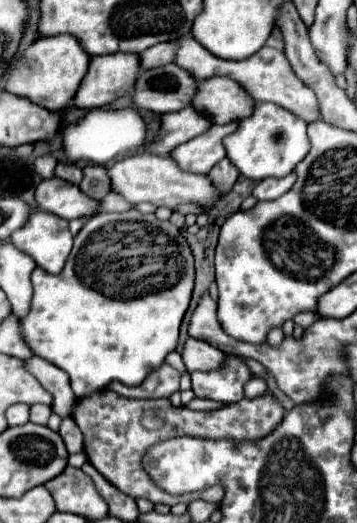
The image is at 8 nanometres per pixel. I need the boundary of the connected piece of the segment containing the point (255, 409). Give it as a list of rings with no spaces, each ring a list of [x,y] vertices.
[[[99,390],[77,400],[77,404],[71,410],[73,422],[83,432],[83,450],[89,462],[105,478],[109,478],[111,484],[115,484],[121,492],[133,498],[147,498],[153,504],[169,504],[169,506],[175,506],[179,502],[189,504],[199,498],[207,502],[219,503],[225,492],[221,486],[209,486],[201,492],[189,492],[189,494],[179,494],[179,496],[165,492],[151,480],[151,476],[143,470],[143,464],[141,464],[145,452],[151,446],[155,446],[161,440],[169,440],[177,436],[193,436],[193,438],[205,438],[205,440],[229,438],[233,442],[245,442],[245,440],[257,442],[269,436],[281,424],[283,416],[285,416],[285,410],[281,408],[279,400],[269,394],[257,400],[243,398],[237,404],[229,404],[213,412],[195,412],[185,406],[175,408],[167,398],[129,400],[129,398],[119,396],[117,392]]]

